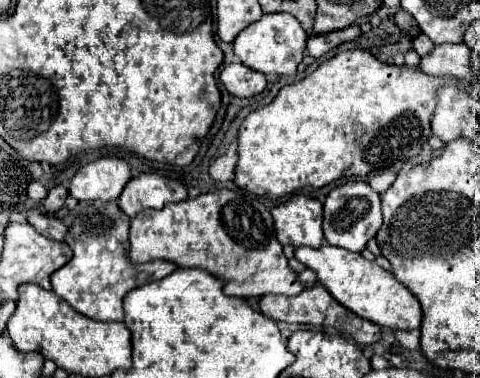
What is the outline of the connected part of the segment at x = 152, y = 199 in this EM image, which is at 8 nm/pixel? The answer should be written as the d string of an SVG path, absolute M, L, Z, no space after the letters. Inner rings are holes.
M144 173L138 177L132 177L120 197L116 199L120 209L128 215L134 217L136 213L144 209L160 209L166 203L172 201L184 201L186 187L178 181L170 181L164 175L154 175L154 173Z

